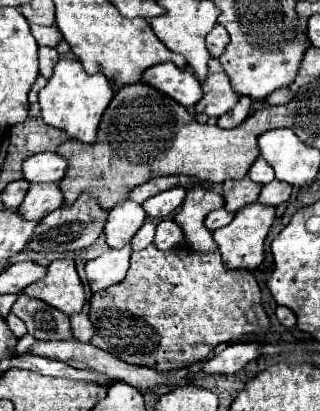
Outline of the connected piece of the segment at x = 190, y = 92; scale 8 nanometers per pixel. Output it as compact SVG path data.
M159 63L155 67L149 67L149 71L145 71L143 75L143 81L167 93L185 107L193 107L203 95L197 77L189 69L187 71L177 69L173 63Z

